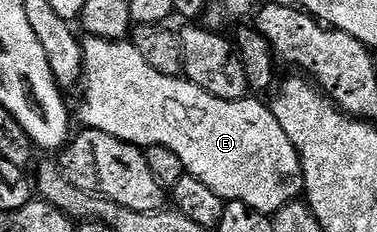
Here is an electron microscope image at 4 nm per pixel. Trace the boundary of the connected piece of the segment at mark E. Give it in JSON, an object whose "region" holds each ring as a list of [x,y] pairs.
{"region":[[[92,36],[86,40],[82,42],[83,106],[79,109],[79,117],[86,128],[105,131],[105,135],[113,135],[113,139],[137,145],[144,151],[154,145],[167,147],[173,155],[177,155],[177,159],[181,159],[186,176],[201,179],[205,187],[217,191],[224,203],[240,201],[253,207],[253,211],[274,215],[303,193],[299,156],[293,143],[289,143],[289,135],[281,131],[281,123],[277,123],[270,104],[263,102],[262,105],[252,99],[217,99],[182,76],[161,75],[161,71],[153,71],[153,67],[145,63],[141,51],[137,51],[130,40],[106,41]]]}

